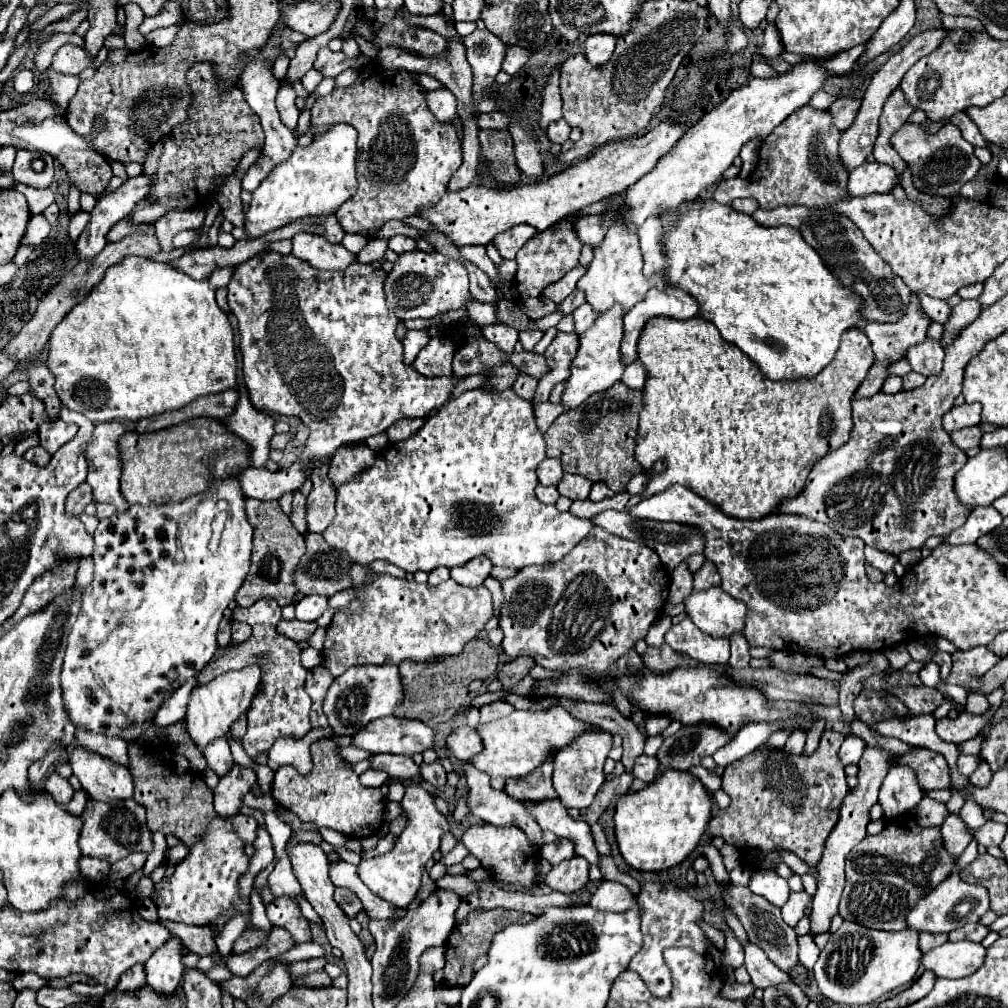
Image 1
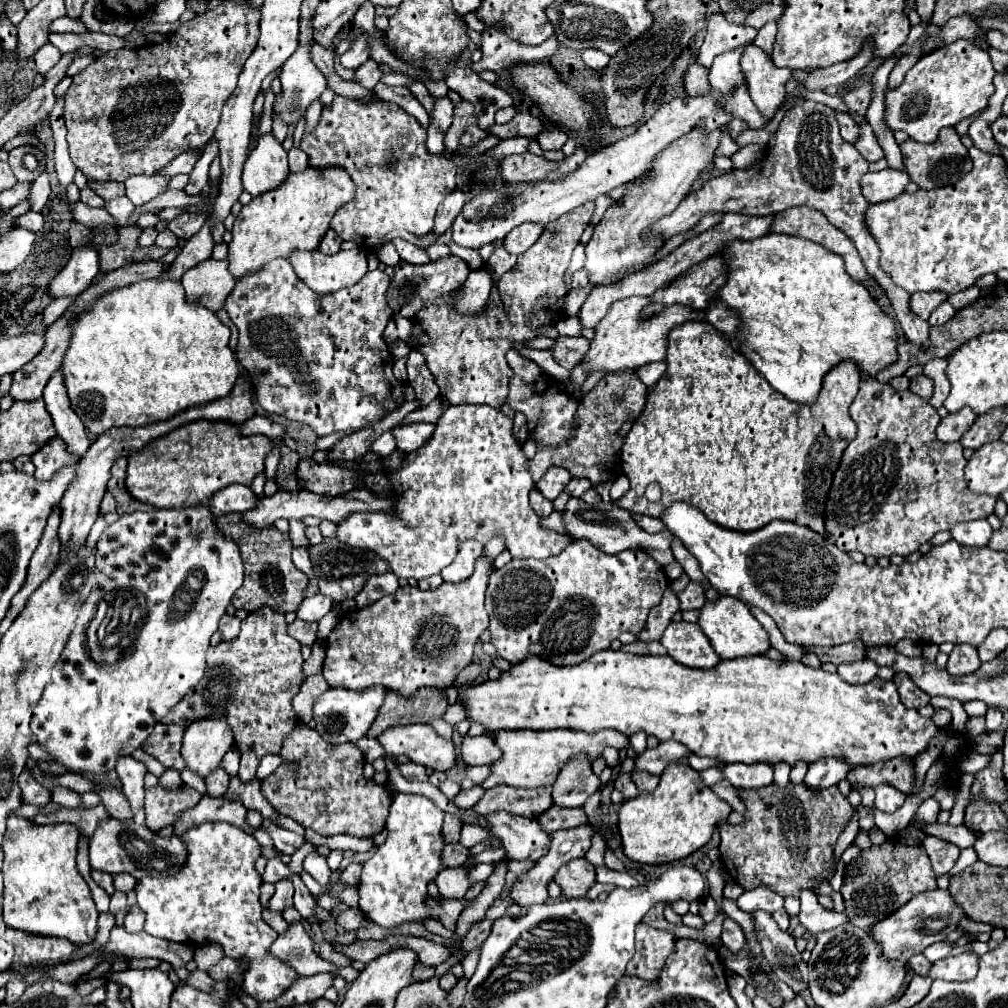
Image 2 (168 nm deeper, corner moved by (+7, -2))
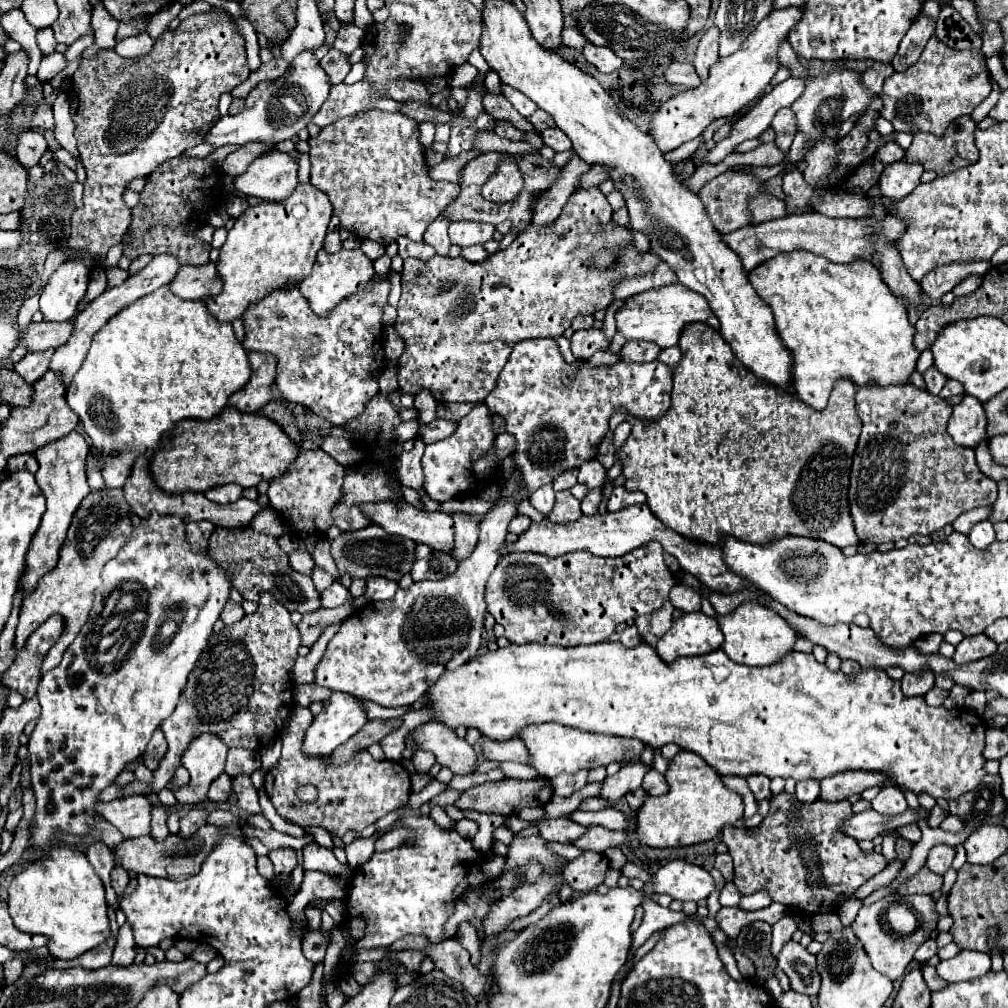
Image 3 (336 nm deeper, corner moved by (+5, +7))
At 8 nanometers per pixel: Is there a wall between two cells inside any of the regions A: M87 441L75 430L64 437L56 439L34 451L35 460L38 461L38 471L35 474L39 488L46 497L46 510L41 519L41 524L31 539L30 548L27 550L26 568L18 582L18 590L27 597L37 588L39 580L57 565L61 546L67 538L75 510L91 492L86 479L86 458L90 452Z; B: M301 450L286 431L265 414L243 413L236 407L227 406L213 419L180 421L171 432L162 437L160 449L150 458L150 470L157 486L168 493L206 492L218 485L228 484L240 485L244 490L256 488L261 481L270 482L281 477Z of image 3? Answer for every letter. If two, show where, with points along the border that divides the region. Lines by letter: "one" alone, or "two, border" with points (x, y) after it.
A: one
B: one

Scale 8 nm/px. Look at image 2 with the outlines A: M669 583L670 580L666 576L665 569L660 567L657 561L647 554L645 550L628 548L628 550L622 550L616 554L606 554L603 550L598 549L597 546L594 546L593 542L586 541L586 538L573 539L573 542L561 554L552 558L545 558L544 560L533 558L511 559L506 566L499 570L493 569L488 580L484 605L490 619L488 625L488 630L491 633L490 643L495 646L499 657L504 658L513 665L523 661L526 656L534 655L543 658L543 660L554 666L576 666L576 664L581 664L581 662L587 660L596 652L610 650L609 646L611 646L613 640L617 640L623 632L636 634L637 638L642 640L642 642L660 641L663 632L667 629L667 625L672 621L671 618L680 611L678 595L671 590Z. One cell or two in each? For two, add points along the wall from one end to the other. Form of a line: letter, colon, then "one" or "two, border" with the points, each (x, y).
A: two, border (668, 587), (662, 593), (661, 599), (648, 612), (645, 623), (637, 635)

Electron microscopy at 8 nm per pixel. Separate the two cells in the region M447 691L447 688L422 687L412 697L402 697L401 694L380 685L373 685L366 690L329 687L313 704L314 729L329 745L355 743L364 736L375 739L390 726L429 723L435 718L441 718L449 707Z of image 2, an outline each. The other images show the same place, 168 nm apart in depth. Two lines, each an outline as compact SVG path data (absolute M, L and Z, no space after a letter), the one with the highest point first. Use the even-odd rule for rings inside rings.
M373 685L366 690L350 690L339 687L329 687L324 694L317 697L312 708L312 719L315 720L315 730L329 745L355 743L359 738L367 736L367 732L377 718L386 695L386 689Z
M422 687L412 697L402 697L401 694L386 689L385 699L367 736L375 739L390 726L429 723L435 718L441 718L449 707L447 691L447 688Z

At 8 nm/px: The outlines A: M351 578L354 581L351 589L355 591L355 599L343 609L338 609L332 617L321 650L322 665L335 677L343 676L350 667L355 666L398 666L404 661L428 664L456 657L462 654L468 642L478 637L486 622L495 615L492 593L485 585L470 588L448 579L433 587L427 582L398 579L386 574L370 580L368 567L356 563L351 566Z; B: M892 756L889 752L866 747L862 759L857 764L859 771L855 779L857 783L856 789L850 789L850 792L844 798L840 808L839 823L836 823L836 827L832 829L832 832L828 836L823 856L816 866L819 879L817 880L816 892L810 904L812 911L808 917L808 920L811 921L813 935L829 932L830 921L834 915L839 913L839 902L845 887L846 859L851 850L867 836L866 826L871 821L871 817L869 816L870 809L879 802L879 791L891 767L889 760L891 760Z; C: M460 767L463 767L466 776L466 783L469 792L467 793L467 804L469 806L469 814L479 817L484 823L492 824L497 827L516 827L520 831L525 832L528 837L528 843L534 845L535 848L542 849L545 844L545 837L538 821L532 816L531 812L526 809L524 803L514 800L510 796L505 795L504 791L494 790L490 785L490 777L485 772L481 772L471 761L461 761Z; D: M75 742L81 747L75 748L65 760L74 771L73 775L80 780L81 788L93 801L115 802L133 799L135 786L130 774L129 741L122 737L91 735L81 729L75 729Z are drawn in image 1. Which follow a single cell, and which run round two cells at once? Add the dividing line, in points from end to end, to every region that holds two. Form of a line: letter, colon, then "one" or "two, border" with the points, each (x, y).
A: one
B: one
C: one
D: two, border (81, 747), (83, 746), (90, 751), (108, 757), (128, 769)

